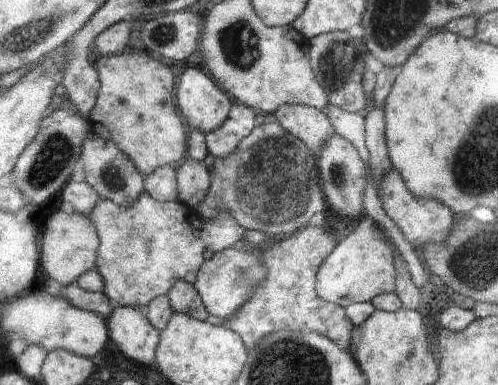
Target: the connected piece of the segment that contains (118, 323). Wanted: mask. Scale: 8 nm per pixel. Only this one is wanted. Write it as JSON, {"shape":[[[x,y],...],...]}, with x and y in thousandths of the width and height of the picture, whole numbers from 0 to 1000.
{"shape":[[[241,795],[217,834],[223,878],[253,927],[297,951],[315,940],[325,860],[309,847],[291,805]]]}

